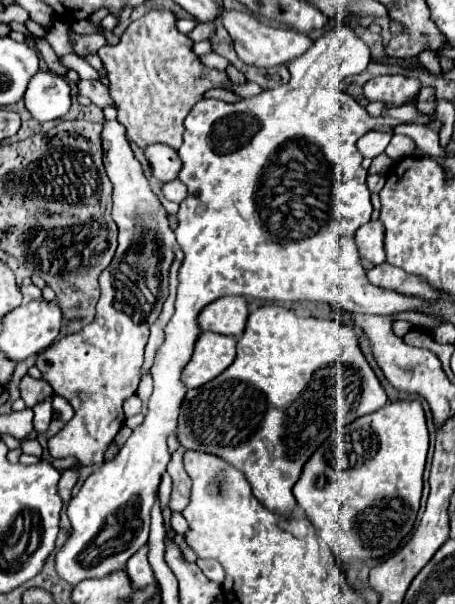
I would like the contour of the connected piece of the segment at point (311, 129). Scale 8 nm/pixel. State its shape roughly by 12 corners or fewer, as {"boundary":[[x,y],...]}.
{"boundary":[[338,18],[288,84],[186,116],[176,312],[144,422],[68,504],[56,572],[126,566],[220,296],[384,316]]}

